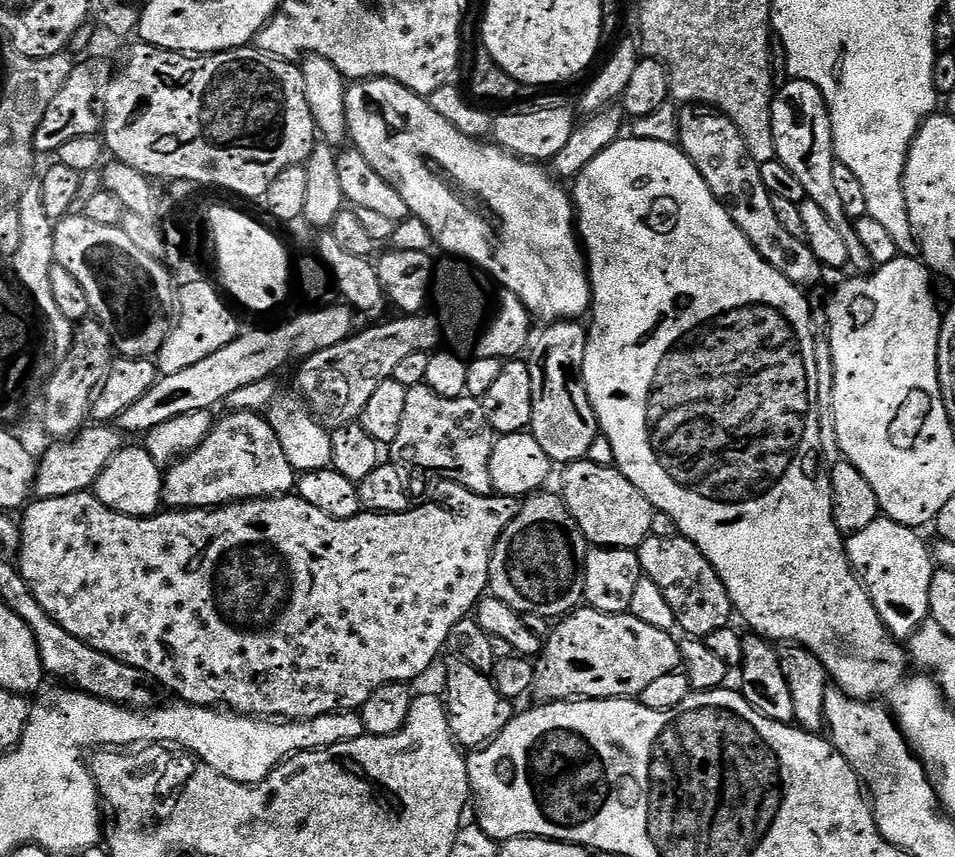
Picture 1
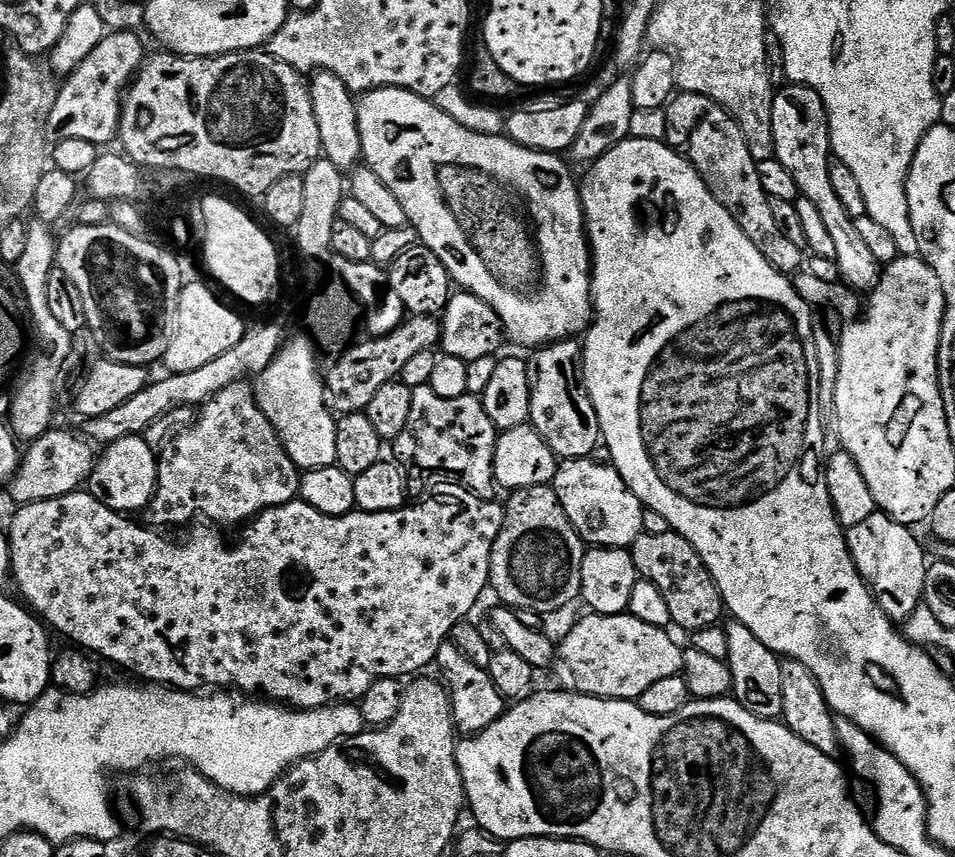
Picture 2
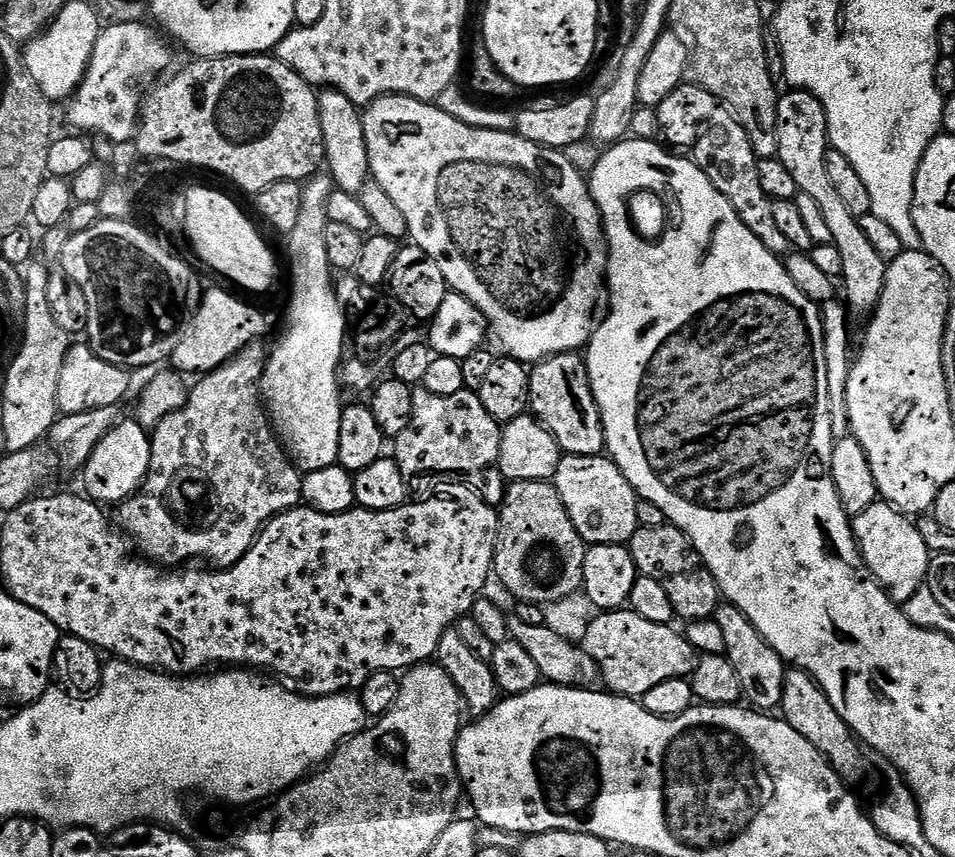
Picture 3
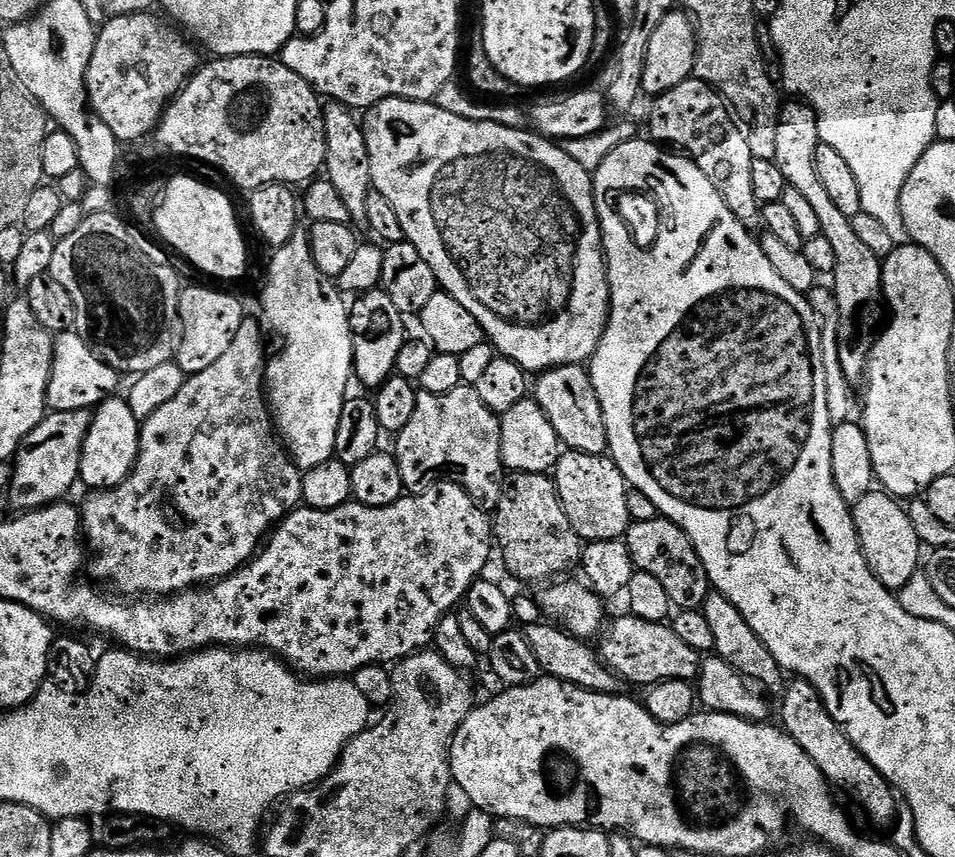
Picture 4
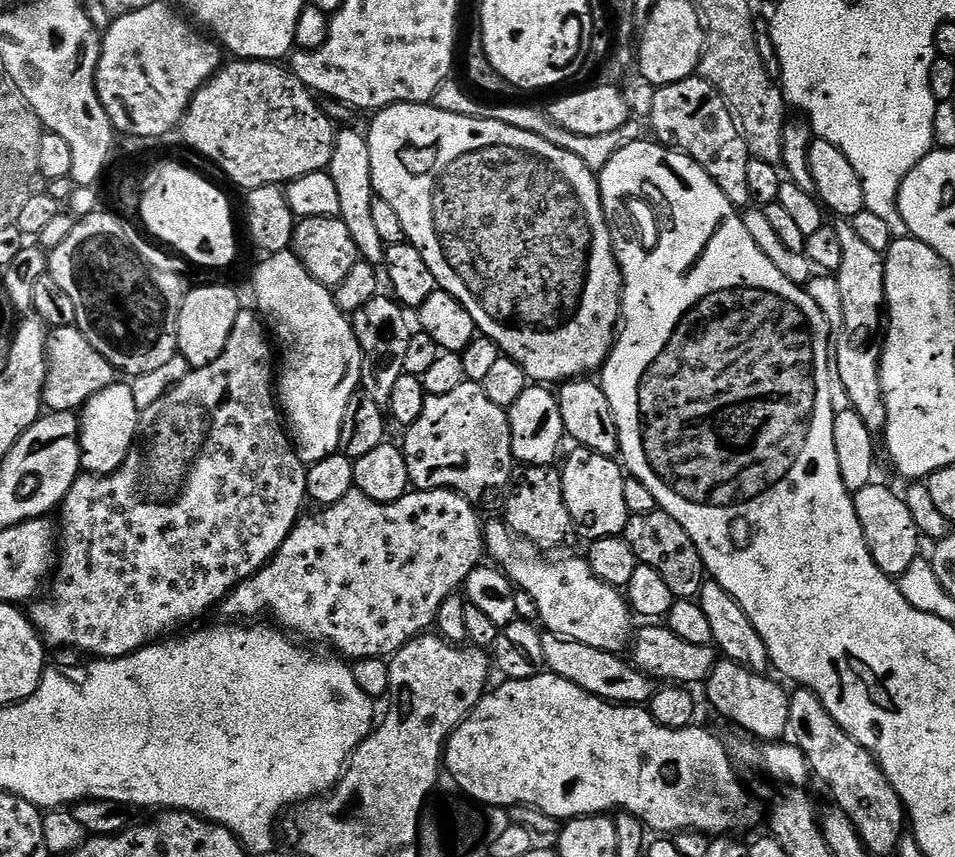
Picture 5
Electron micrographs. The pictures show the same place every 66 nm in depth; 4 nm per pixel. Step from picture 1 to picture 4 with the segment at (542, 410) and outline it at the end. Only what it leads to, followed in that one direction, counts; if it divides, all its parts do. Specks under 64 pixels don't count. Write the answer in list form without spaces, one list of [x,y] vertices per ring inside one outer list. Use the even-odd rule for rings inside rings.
[[[564,364],[561,368],[549,368],[539,373],[534,384],[534,399],[550,418],[561,445],[577,452],[605,455],[608,447],[608,423],[604,421],[604,408],[592,385],[592,377],[587,367],[579,364]]]

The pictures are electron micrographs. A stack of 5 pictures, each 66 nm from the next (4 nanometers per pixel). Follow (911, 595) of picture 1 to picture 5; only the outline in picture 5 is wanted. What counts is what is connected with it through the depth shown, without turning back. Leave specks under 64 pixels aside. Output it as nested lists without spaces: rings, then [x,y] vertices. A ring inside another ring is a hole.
[[[873,482],[855,492],[854,499],[858,522],[862,526],[862,534],[874,562],[888,576],[899,578],[922,552],[922,537],[914,526],[914,518],[910,518],[910,510],[903,495],[899,491],[891,492],[884,484]]]

